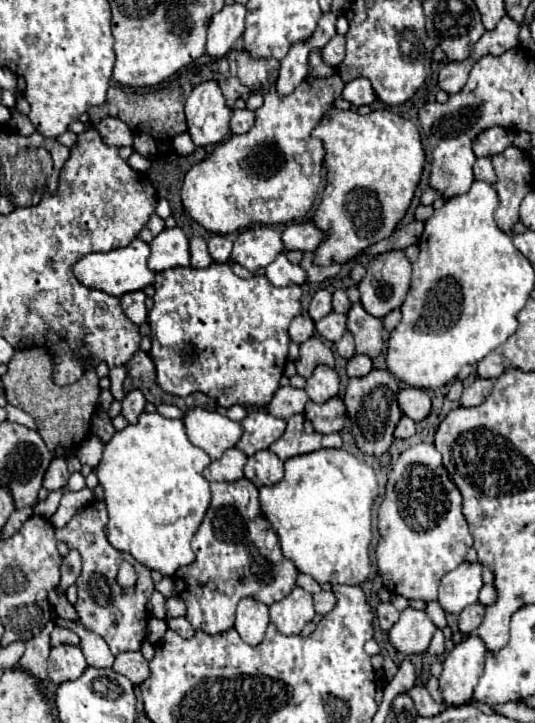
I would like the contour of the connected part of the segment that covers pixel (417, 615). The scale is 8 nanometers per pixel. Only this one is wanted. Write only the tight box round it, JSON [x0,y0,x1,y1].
[390,608,436,654]

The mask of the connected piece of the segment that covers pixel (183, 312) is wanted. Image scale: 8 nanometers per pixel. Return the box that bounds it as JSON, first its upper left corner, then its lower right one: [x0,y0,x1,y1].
[148,264,302,408]

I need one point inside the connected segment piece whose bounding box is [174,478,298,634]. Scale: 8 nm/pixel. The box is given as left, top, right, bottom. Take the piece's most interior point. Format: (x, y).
(233, 560)

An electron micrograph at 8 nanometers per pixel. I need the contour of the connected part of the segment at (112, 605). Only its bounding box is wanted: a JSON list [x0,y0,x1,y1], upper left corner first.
[56,500,154,654]

